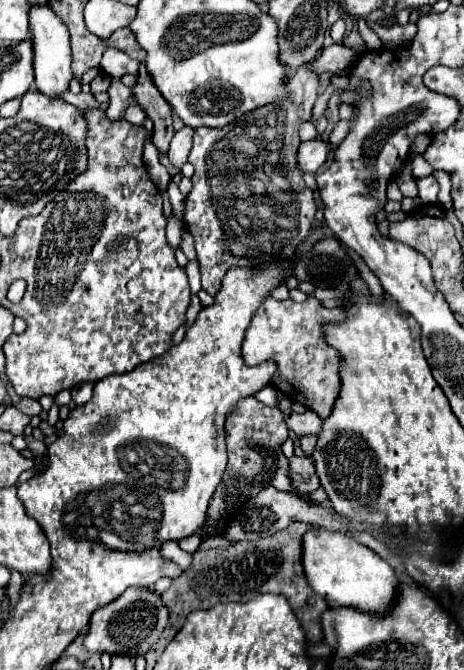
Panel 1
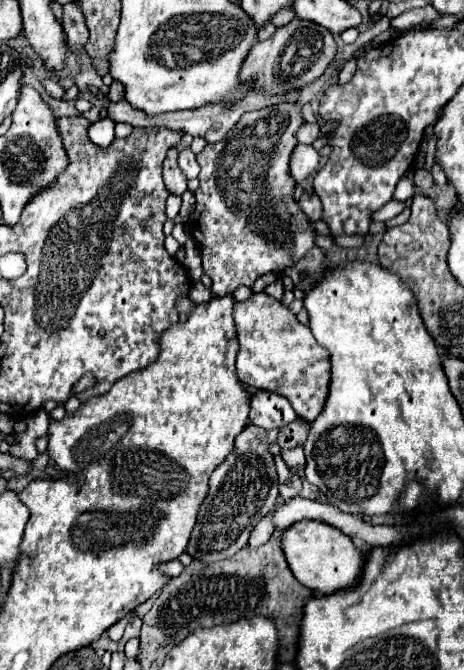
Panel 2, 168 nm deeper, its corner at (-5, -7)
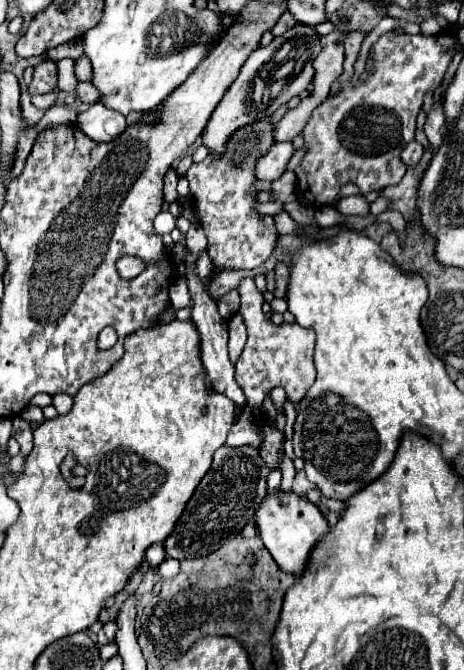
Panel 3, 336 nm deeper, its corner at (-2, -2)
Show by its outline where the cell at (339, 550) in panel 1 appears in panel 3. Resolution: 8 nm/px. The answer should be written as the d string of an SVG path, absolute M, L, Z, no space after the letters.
M281 489L269 491L263 497L263 501L259 503L259 507L255 509L253 517L255 517L259 537L261 537L263 545L267 547L267 551L273 555L275 563L283 571L293 573L293 575L301 575L313 545L317 543L317 539L321 535L325 535L329 531L325 517L321 515L321 511L311 501L307 501L301 495L281 491Z

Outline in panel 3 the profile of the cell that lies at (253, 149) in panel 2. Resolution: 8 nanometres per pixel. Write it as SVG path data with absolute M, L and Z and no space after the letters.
M269 119L257 121L249 127L243 127L229 139L225 155L221 159L213 159L207 155L205 161L191 165L187 171L187 181L191 187L191 197L197 209L197 219L209 241L209 255L213 259L213 267L217 269L253 269L267 261L267 257L275 249L277 231L273 217L255 215L253 207L257 205L257 191L253 183L253 163L269 151L273 145L273 125Z

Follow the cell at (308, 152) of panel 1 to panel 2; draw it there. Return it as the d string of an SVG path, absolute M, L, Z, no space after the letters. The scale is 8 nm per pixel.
M298 144L296 152L292 152L292 164L290 164L290 172L294 180L302 182L308 176L316 174L318 168L320 168L320 154L314 150L314 146Z

